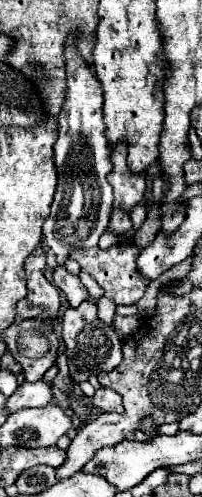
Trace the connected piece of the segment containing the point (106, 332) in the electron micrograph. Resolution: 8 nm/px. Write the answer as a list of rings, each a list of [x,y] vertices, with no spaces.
[[[83,301],[79,307],[69,307],[65,311],[61,323],[61,337],[65,343],[65,355],[69,359],[71,379],[77,383],[87,381],[91,375],[111,371],[121,363],[121,341],[113,327],[97,317],[97,307],[93,301]]]

